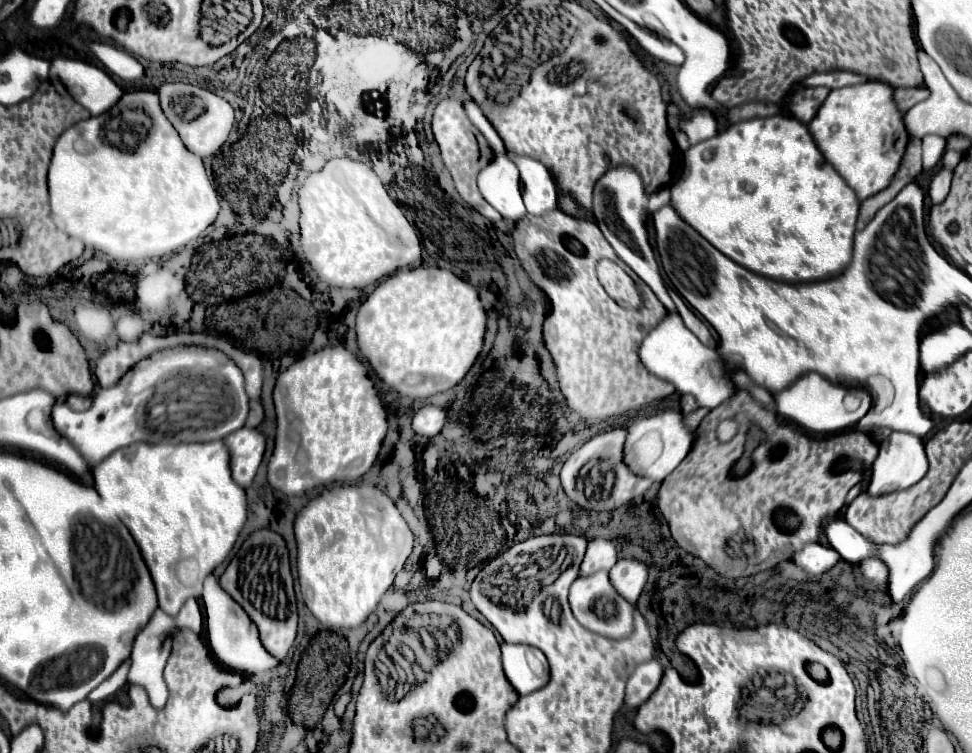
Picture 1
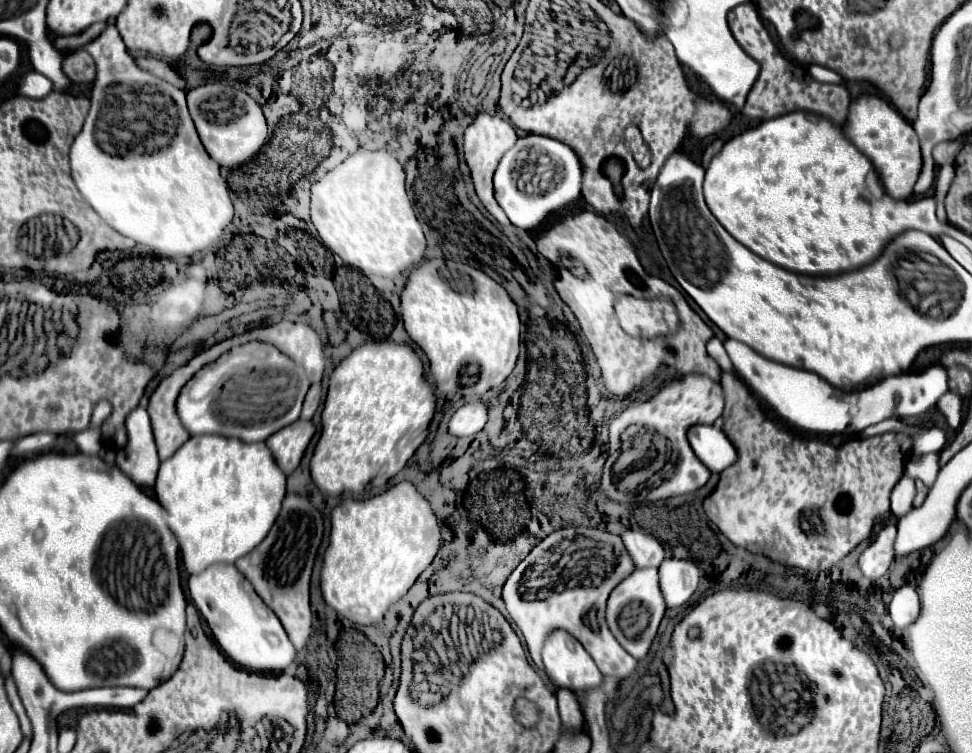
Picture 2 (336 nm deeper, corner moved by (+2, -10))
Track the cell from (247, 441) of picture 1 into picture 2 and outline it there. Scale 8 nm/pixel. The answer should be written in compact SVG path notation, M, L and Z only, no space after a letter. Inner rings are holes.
M297 420L289 426L285 426L281 432L275 432L273 436L269 436L269 440L265 442L267 448L271 450L277 466L283 470L283 474L291 474L299 462L301 456L309 444L309 440L315 434L315 426L311 422L303 422Z

